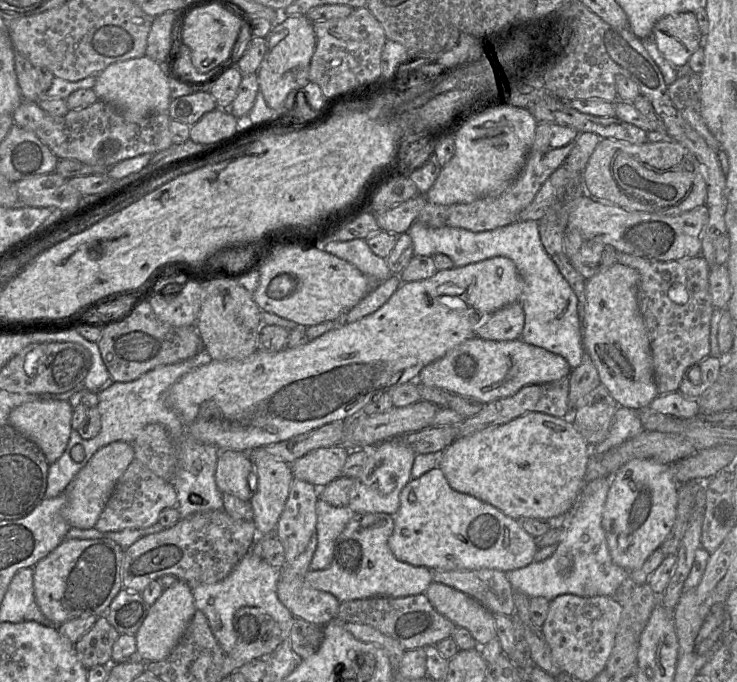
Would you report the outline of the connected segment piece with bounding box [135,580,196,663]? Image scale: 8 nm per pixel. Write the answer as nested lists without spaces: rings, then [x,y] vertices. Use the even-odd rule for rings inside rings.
[[[178,580],[172,587],[165,589],[156,602],[149,607],[148,614],[135,634],[136,653],[144,663],[166,658],[179,642],[196,611],[192,589],[184,581]]]

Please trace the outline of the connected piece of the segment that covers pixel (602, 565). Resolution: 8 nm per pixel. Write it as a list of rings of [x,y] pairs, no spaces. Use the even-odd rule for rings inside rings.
[[[602,477],[584,485],[574,509],[558,522],[565,525],[564,536],[550,557],[506,572],[513,591],[519,591],[529,598],[544,597],[549,601],[563,594],[614,597],[630,572],[613,562],[602,526],[604,507],[611,486],[610,479]]]

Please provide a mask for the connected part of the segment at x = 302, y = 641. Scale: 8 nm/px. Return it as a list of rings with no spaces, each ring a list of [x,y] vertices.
[[[294,617],[290,629],[291,647],[299,659],[315,654],[324,639],[324,626]]]

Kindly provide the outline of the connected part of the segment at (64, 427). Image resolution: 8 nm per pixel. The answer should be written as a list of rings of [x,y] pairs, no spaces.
[[[40,400],[26,402],[15,407],[8,416],[10,424],[19,433],[38,445],[49,464],[58,460],[63,454],[70,434],[73,408],[66,400]]]

